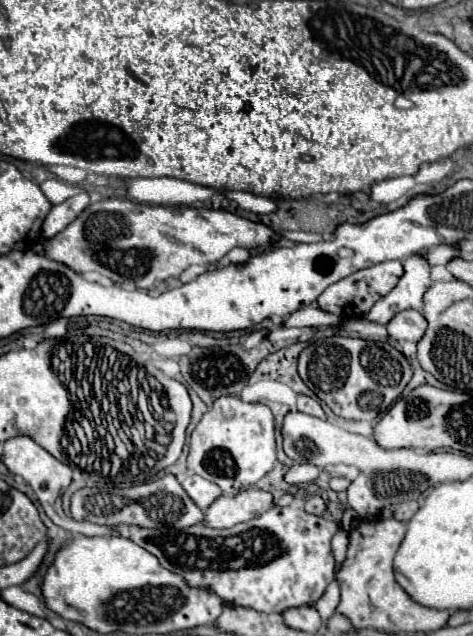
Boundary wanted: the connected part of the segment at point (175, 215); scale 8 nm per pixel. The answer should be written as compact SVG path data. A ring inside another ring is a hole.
M109 197L97 203L91 203L73 223L69 223L61 233L51 239L39 239L43 253L53 261L65 263L77 273L97 271L109 277L113 283L135 283L139 289L151 289L155 281L165 281L169 277L179 277L189 265L217 265L219 259L233 247L257 247L269 241L275 241L277 235L261 223L247 221L233 213L221 209L197 209L197 207L165 207L165 205L141 205L129 199Z

